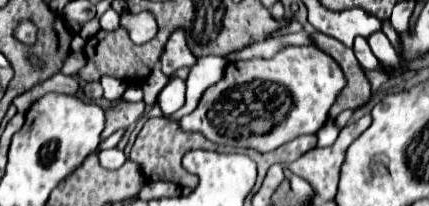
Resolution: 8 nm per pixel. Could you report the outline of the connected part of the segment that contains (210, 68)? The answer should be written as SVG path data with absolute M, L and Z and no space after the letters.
M204 56L204 58L198 58L198 62L192 66L190 70L190 76L186 80L186 104L174 112L172 116L168 116L170 122L178 122L184 114L190 114L198 102L200 102L200 96L204 94L206 88L210 88L212 84L216 84L224 70L226 70L226 64L228 60L226 58L220 58L220 56Z

